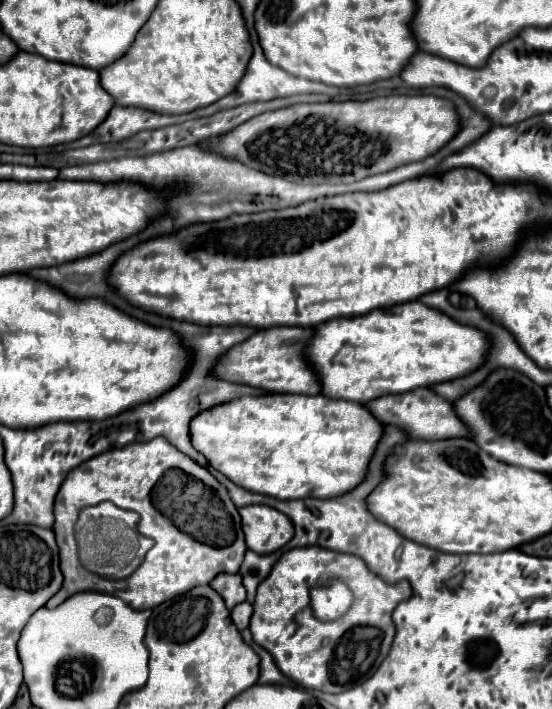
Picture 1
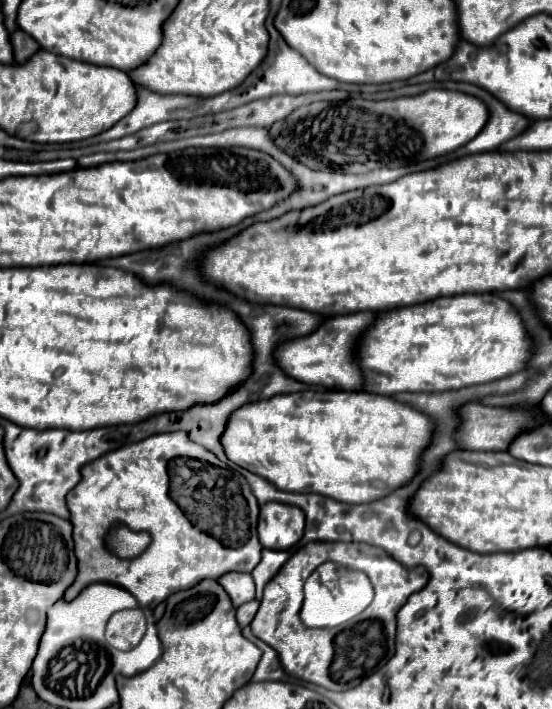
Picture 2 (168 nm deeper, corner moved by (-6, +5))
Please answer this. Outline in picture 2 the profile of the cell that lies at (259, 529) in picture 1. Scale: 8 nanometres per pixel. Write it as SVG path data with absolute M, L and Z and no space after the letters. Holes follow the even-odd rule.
M270 501L260 507L258 537L262 547L286 551L300 541L304 533L304 511L294 505Z

